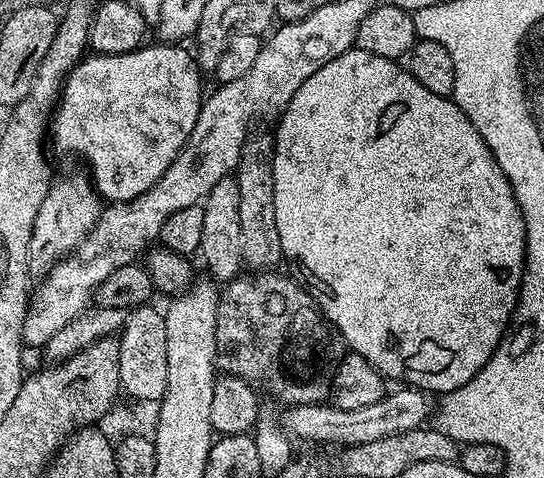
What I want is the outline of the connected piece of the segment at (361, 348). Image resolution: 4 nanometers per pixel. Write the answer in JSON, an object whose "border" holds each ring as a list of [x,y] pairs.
{"border":[[[357,46],[340,54],[340,58],[332,58],[332,62],[328,62],[328,66],[320,66],[320,70],[316,70],[316,74],[312,74],[312,78],[308,78],[308,82],[304,82],[304,86],[300,86],[300,90],[296,90],[296,94],[292,94],[288,106],[283,108],[280,113],[280,119],[282,121],[278,124],[278,132],[273,133],[272,178],[276,194],[276,234],[280,234],[282,260],[285,263],[290,263],[299,272],[297,275],[300,277],[301,283],[308,289],[310,297],[318,303],[319,310],[332,325],[333,331],[340,337],[341,343],[343,340],[349,351],[360,354],[360,358],[369,362],[387,381],[402,380],[398,382],[427,394],[435,394],[434,392],[445,394],[464,386],[464,382],[471,380],[486,365],[488,358],[492,358],[496,346],[506,335],[506,330],[510,326],[510,318],[514,314],[514,307],[518,304],[518,291],[522,285],[522,275],[526,265],[526,227],[522,222],[522,211],[516,202],[510,183],[504,178],[504,174],[496,162],[496,158],[492,158],[484,138],[480,138],[480,130],[476,130],[476,126],[472,126],[468,114],[464,114],[464,110],[460,110],[460,106],[454,103],[451,97],[432,94],[432,90],[420,86],[420,82],[416,82],[416,78],[412,78],[412,74],[406,71],[399,61],[380,58],[380,54],[368,54],[368,50]]]}

